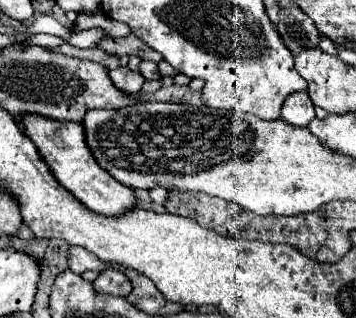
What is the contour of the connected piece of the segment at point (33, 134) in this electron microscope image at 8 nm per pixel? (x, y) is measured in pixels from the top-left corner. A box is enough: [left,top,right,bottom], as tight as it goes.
[22,115,138,217]

